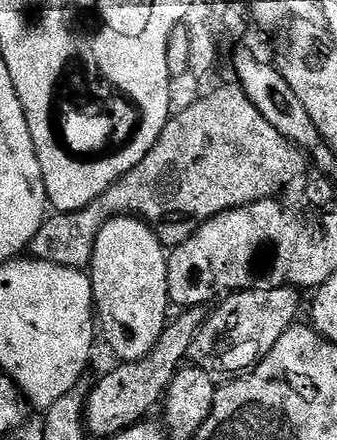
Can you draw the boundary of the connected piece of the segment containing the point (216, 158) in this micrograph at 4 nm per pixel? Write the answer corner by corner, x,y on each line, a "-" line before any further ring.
238,83
223,85
220,89
213,90
208,97
203,95
195,99
191,107
187,107
186,110
180,114
172,116
171,120
167,122
165,131
159,136
157,143
149,151
149,155
145,155
145,159
141,159
141,163
137,167
133,167
125,176
115,181
100,197
93,199
93,203
89,203
83,209
78,209
72,213
55,213
54,215
48,216
46,220
44,220
43,226
37,231
35,238
31,240
29,249
30,252
35,252
32,253
34,260
57,263
61,267
69,267
70,269
86,270
91,263
91,256
97,243
97,235
114,218
128,215
138,215
142,220
150,223
152,226
158,227
162,233
161,240
164,246
174,247
182,243
184,234
188,231
194,230
196,227
202,225
204,221
210,221
211,218
221,215
225,211
239,209
242,205
252,205
258,201
278,198
280,196
278,193
281,192
286,185
293,184
294,181
306,171
307,165
309,169
308,154
300,149
299,146
294,145
285,135
281,135
281,131
277,131
277,127
273,127
273,123
269,123
269,119
265,119
265,115
261,115
261,111
257,111
257,107
251,102
249,95
245,95
242,85

